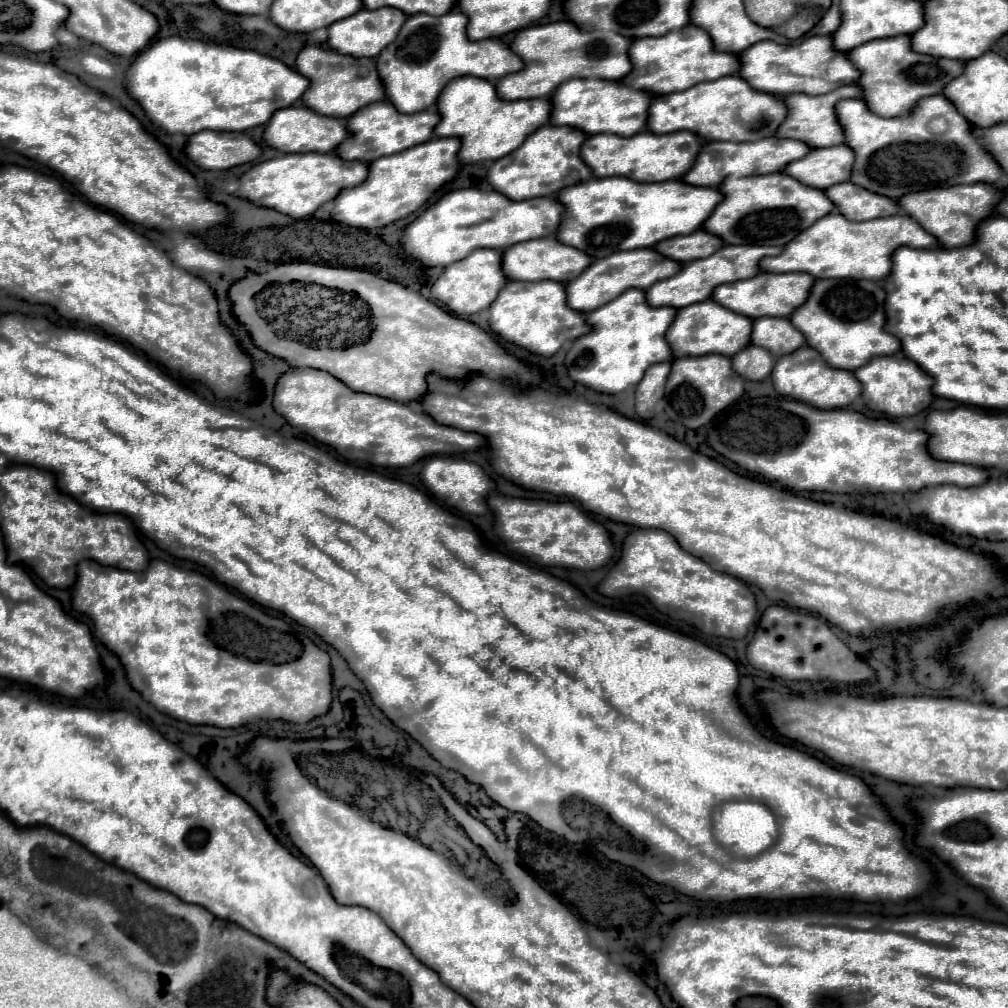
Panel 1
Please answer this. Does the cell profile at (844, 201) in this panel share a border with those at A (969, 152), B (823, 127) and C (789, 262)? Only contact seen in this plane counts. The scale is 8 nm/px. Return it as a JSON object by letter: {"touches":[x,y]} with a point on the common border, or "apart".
{"A":{"touches":[871,191]},"B":"apart","C":{"touches":[865,220]}}

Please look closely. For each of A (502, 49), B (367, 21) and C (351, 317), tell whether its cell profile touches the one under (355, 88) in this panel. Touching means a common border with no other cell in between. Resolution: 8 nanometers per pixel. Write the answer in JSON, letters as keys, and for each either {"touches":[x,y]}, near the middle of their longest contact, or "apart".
{"A":{"touches":[379,78]},"B":{"touches":[350,55]},"C":"apart"}

